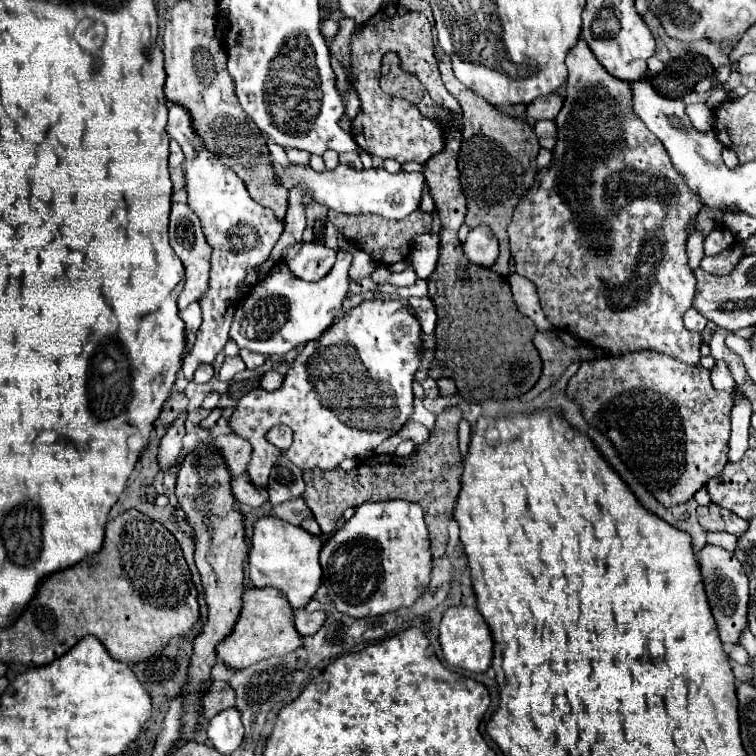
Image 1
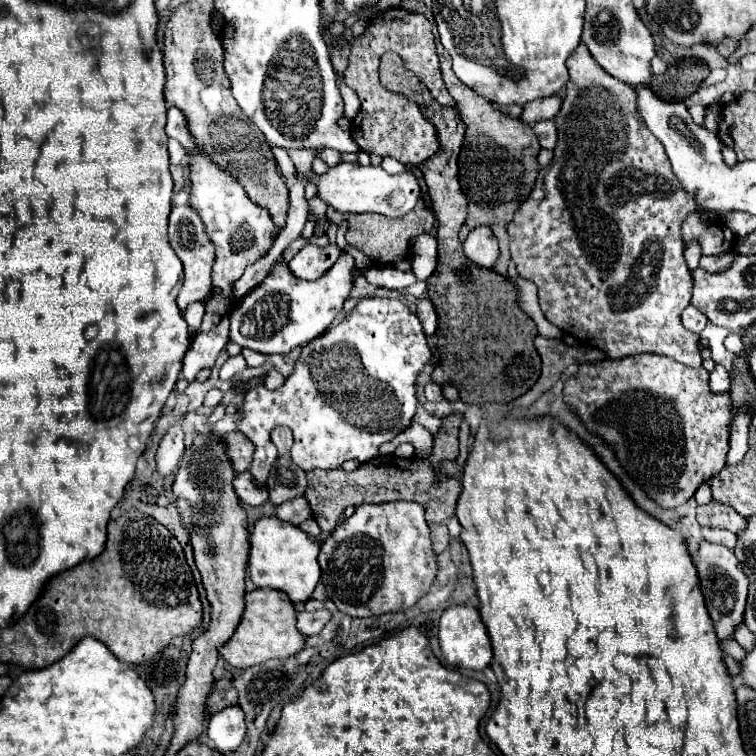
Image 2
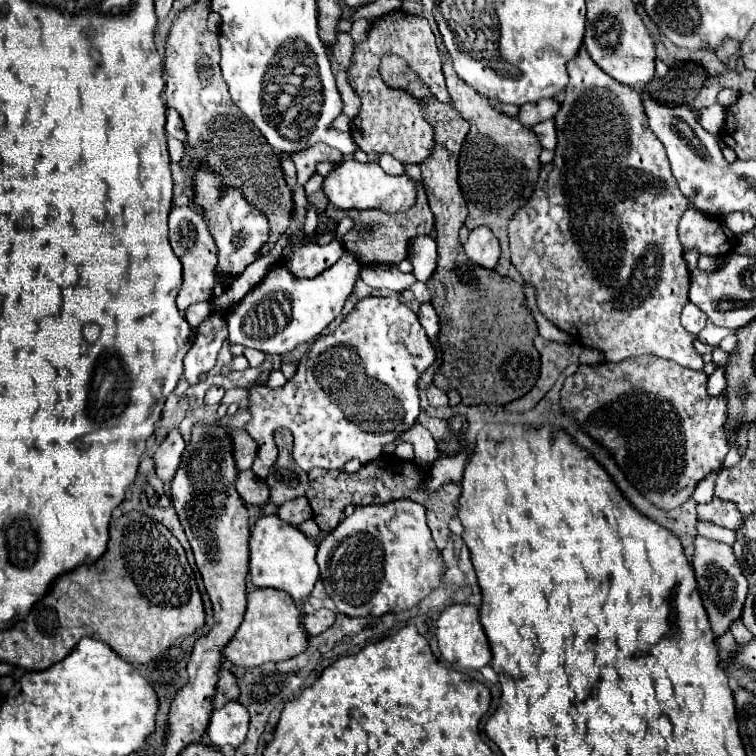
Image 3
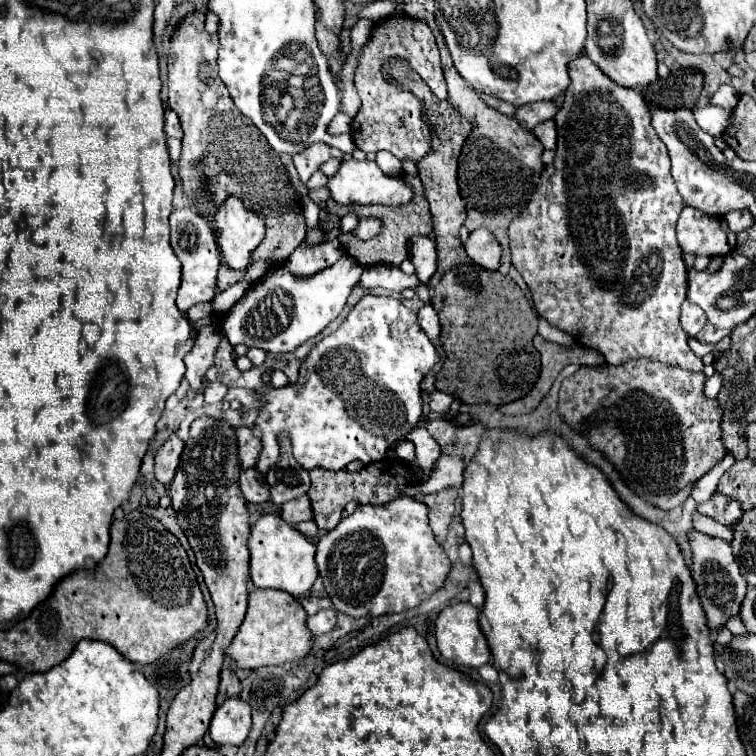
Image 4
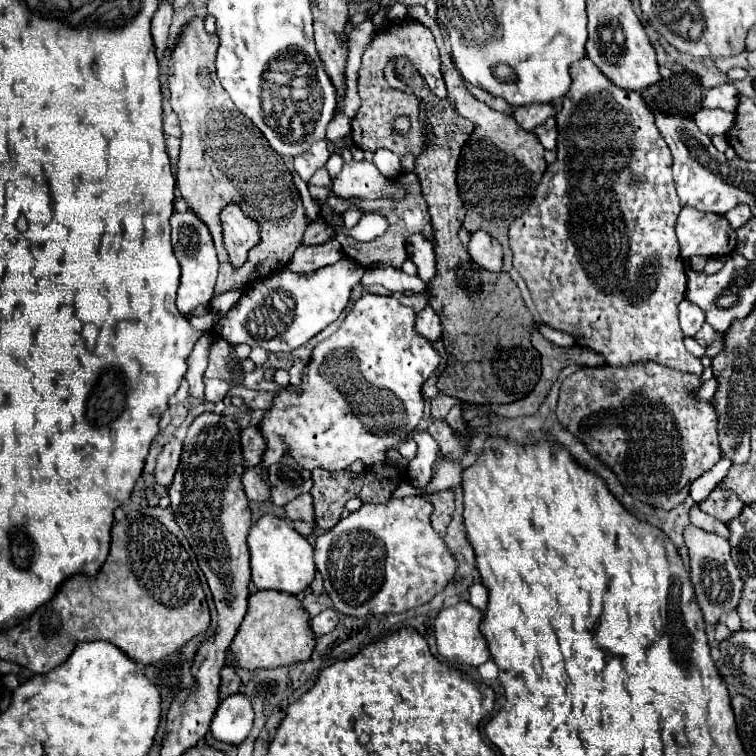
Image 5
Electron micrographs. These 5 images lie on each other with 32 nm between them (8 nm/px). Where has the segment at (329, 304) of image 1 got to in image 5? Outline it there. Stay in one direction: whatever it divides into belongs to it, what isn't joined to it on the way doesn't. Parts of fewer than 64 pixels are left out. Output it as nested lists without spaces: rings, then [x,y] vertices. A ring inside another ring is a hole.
[[[342,256],[336,264],[320,270],[320,272],[310,272],[308,276],[300,276],[288,268],[280,268],[266,276],[264,280],[252,282],[242,298],[226,312],[226,316],[220,322],[220,336],[228,340],[232,346],[238,344],[248,344],[248,346],[260,346],[266,352],[292,352],[294,348],[306,344],[310,338],[314,338],[318,332],[322,332],[330,322],[334,322],[342,310],[348,304],[350,292],[356,284],[360,284],[360,278],[364,274],[364,268],[350,260],[348,256]]]

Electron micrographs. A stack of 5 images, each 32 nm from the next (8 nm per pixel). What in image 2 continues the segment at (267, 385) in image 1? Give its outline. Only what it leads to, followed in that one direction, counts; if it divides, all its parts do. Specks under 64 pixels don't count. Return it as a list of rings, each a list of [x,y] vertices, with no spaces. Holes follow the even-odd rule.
[[[270,370],[268,376],[264,378],[264,386],[266,386],[268,390],[276,390],[276,388],[280,388],[280,384],[284,384],[284,380],[286,380],[286,378],[284,378],[280,372]]]

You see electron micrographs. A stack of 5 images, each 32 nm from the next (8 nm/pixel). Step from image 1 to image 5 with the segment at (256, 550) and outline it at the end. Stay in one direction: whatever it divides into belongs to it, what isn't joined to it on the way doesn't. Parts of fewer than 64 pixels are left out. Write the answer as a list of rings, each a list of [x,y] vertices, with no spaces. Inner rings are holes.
[[[264,514],[256,524],[252,524],[248,546],[252,556],[252,582],[258,590],[280,590],[296,596],[312,584],[316,574],[314,548],[302,534],[290,528],[286,520],[274,514]]]

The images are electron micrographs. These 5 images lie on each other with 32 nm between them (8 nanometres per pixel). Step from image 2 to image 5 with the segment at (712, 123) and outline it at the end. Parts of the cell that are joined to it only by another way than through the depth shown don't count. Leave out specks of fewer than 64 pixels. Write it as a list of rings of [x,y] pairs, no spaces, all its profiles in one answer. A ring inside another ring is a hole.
[[[700,108],[694,115],[694,120],[699,129],[712,135],[726,135],[726,132],[734,126],[734,114],[724,112],[720,108]]]

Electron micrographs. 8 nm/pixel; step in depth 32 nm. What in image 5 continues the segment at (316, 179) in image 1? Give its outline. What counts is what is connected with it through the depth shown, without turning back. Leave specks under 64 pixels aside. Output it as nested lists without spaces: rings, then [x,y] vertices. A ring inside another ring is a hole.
[[[370,160],[344,162],[342,172],[332,178],[330,190],[340,200],[402,200],[406,196],[406,190],[396,180],[382,176]]]

